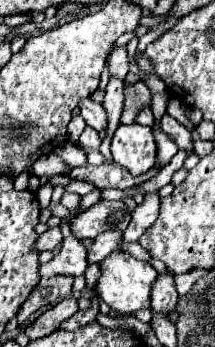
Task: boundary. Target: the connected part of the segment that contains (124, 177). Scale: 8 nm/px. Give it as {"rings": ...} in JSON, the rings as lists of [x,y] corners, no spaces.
{"rings":[[[84,165],[66,169],[74,179],[90,181],[100,189],[127,189],[133,185],[148,181],[156,176],[160,169],[153,167],[146,173],[133,177],[130,172],[120,165]]]}

